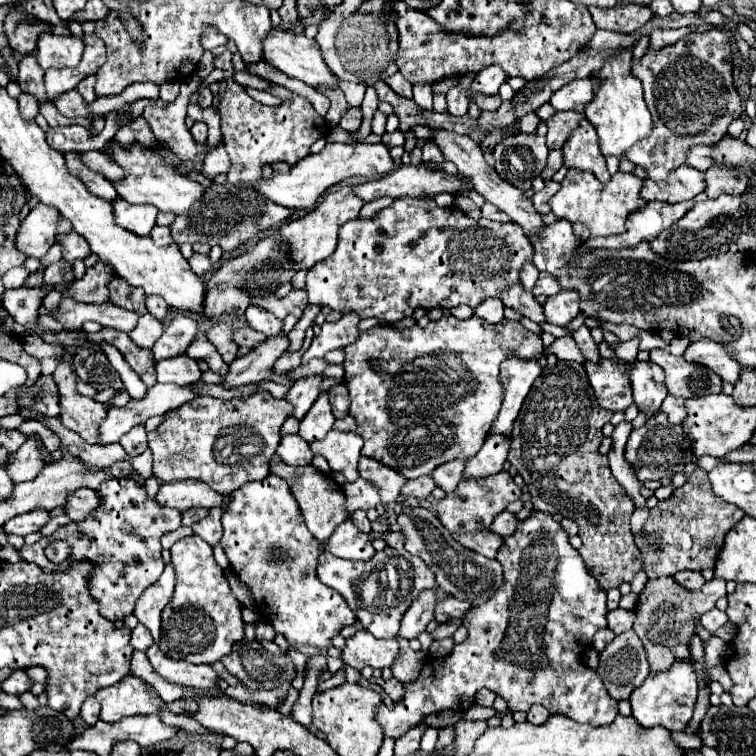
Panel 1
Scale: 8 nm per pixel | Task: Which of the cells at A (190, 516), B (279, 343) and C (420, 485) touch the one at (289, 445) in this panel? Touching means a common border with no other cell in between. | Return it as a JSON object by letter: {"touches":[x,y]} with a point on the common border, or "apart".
{"A":"apart","B":"apart","C":"apart"}

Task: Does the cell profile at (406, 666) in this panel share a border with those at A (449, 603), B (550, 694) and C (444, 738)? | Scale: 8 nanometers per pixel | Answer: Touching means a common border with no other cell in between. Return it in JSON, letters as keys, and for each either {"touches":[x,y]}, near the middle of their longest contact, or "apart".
{"A":"apart","B":{"touches":[419,671]},"C":"apart"}

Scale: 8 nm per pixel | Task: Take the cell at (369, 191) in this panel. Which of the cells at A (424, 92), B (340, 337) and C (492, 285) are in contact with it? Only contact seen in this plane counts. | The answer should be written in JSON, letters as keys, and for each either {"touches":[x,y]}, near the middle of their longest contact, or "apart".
{"A":"apart","B":"apart","C":{"touches":[408,196]}}

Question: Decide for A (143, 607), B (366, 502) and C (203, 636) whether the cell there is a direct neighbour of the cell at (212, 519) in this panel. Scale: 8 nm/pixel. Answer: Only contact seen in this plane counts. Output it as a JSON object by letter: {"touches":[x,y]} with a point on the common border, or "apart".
{"A":"apart","B":"apart","C":{"touches":[203,539]}}

